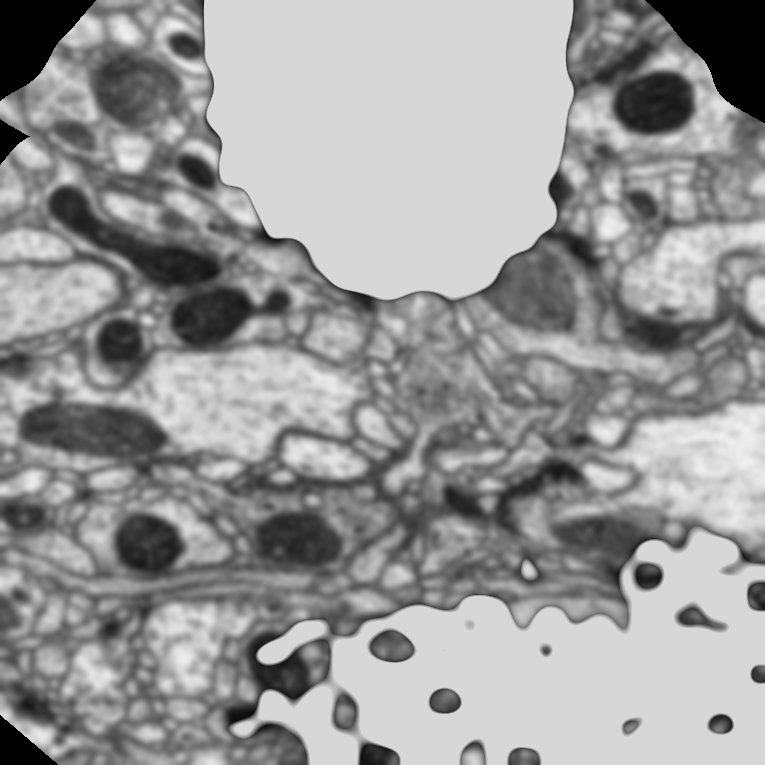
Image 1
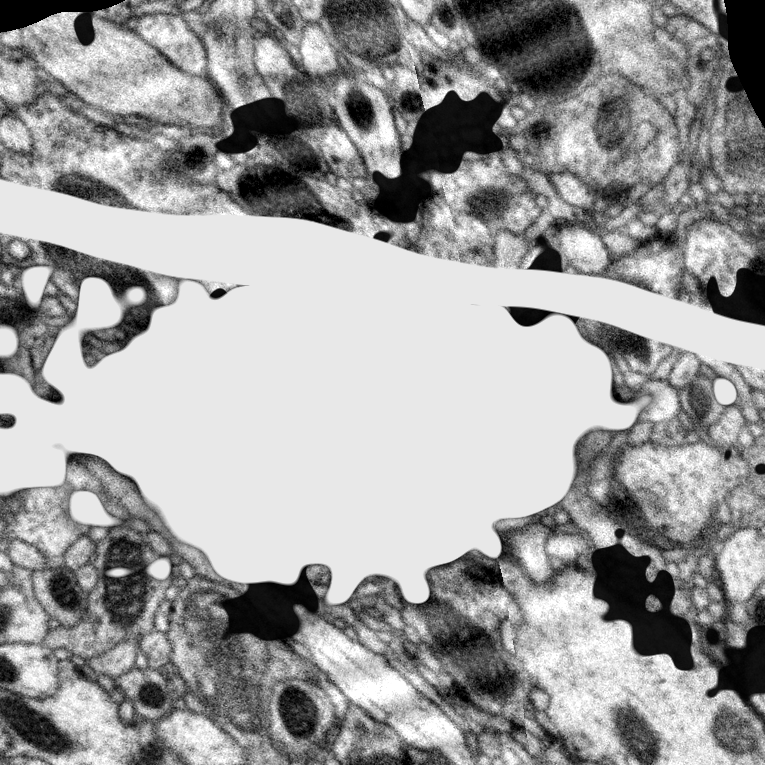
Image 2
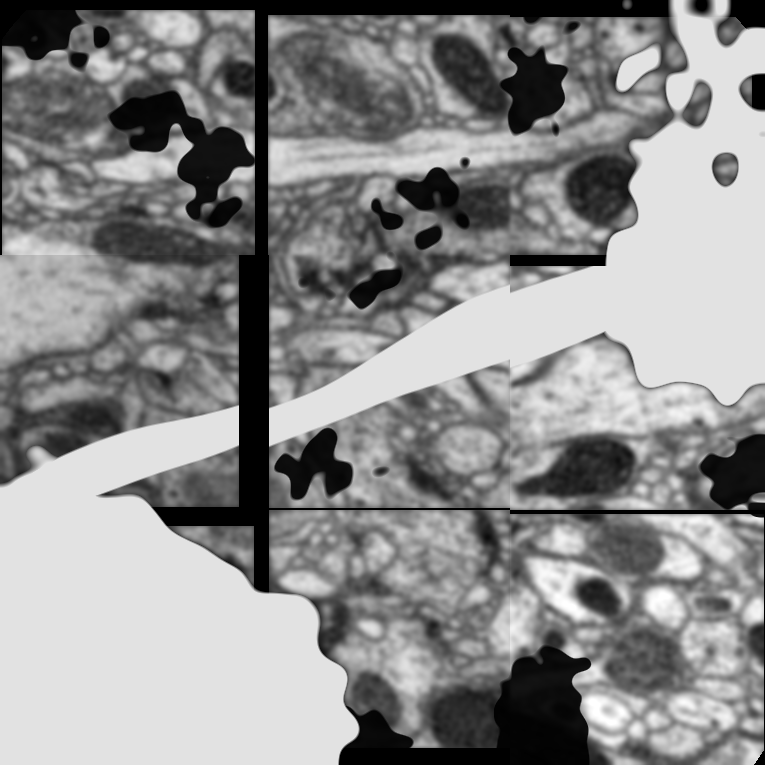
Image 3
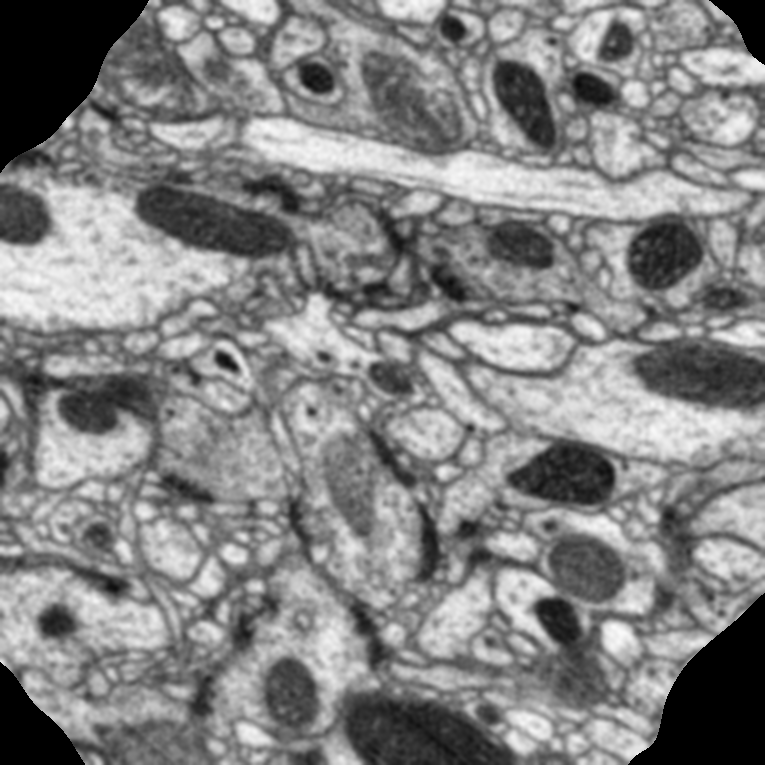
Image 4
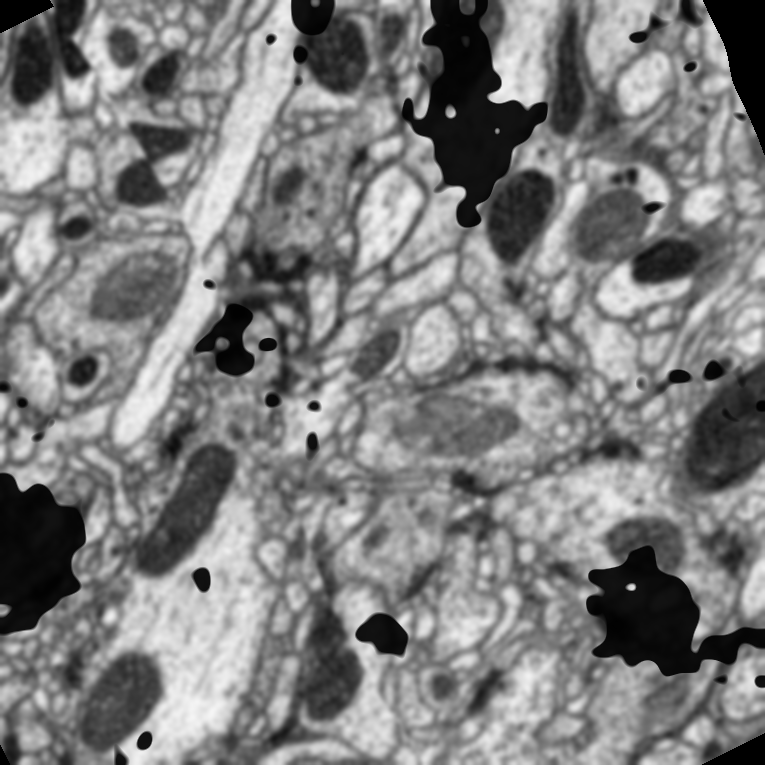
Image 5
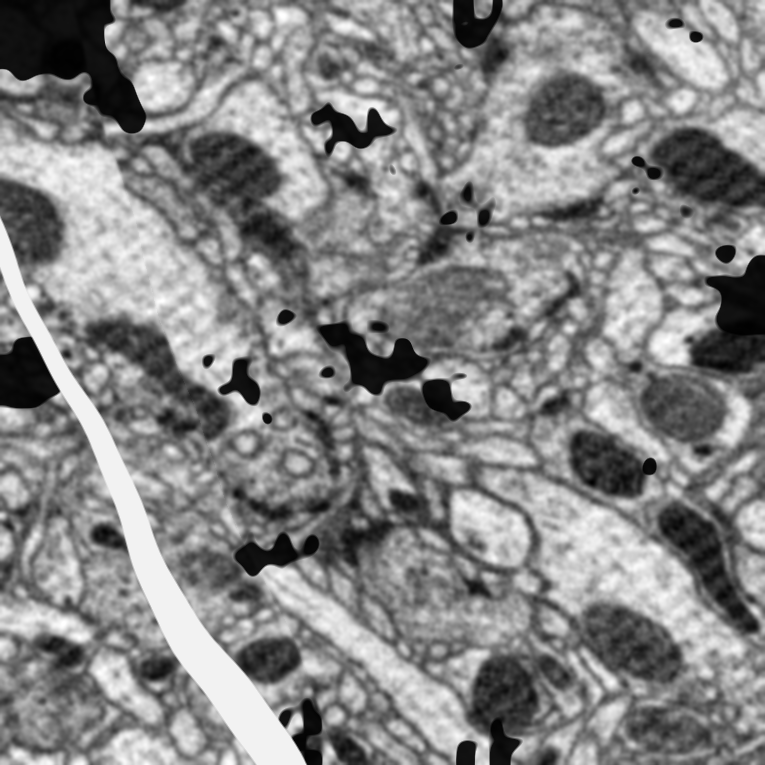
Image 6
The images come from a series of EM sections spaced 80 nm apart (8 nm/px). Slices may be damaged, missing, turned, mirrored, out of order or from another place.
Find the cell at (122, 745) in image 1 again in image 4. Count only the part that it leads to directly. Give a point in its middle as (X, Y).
(681, 23)

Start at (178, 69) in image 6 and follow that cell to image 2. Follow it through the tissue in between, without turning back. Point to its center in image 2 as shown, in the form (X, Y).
(745, 559)

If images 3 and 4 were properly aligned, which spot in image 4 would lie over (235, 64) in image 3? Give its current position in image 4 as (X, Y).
(309, 60)

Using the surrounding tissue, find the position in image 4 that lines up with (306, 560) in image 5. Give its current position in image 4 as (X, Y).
(204, 349)

